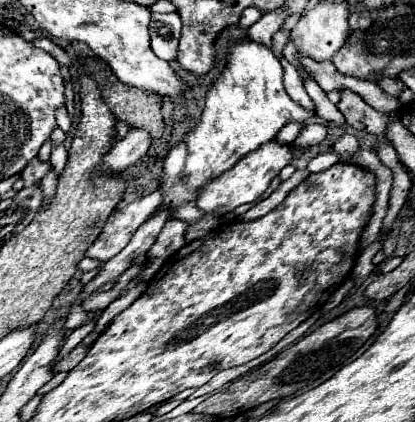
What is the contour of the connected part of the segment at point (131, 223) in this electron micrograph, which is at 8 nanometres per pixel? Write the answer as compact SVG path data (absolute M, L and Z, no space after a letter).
M155 190L153 194L149 194L141 200L135 200L129 206L113 212L109 216L109 220L105 222L103 232L89 246L87 256L107 262L117 252L121 252L127 246L127 242L131 240L133 232L139 228L139 224L145 222L149 218L149 214L153 214L153 210L159 208L161 198L163 198L163 192Z

